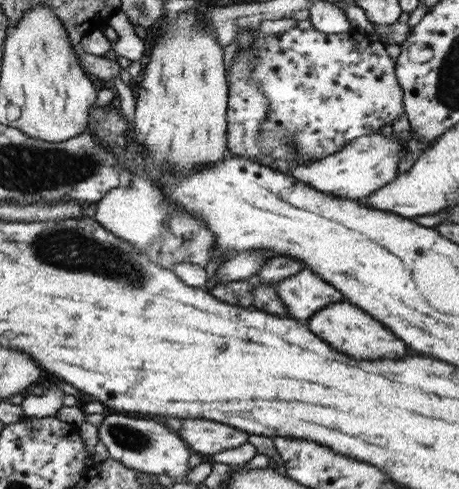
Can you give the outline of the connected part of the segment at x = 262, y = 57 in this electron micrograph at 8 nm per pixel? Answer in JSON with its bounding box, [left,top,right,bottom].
[234,27,403,160]

